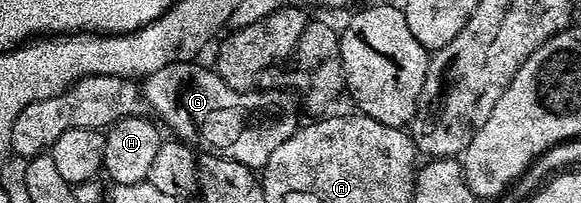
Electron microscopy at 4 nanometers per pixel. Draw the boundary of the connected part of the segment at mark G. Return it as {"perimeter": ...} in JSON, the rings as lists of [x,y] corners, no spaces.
{"perimeter":[[[198,61],[173,63],[145,76],[140,90],[147,108],[155,111],[157,118],[163,124],[166,122],[181,142],[193,145],[199,152],[219,155],[251,169],[265,167],[268,157],[298,131],[299,100],[297,103],[286,89],[237,91],[221,79],[217,70],[200,64]]]}

